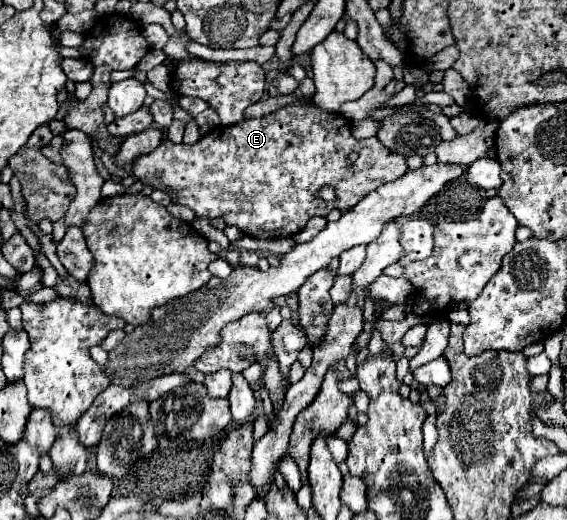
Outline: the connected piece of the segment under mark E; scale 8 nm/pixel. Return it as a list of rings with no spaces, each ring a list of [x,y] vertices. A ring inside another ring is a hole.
[[[300,96],[274,114],[262,118],[244,118],[234,126],[216,126],[192,146],[184,142],[172,144],[170,140],[162,140],[156,150],[140,156],[132,164],[132,170],[142,184],[164,188],[166,192],[170,190],[168,194],[172,202],[192,208],[196,216],[222,218],[228,226],[236,226],[246,236],[268,240],[290,238],[304,230],[312,216],[328,216],[332,208],[342,212],[354,208],[364,194],[376,190],[380,184],[400,178],[408,170],[408,164],[406,156],[390,152],[376,136],[356,140],[352,136],[350,120],[338,112],[318,108],[312,98]],[[352,152],[358,152],[356,162],[350,162],[348,158]],[[326,186],[336,190],[334,202],[318,198],[318,192]]]

